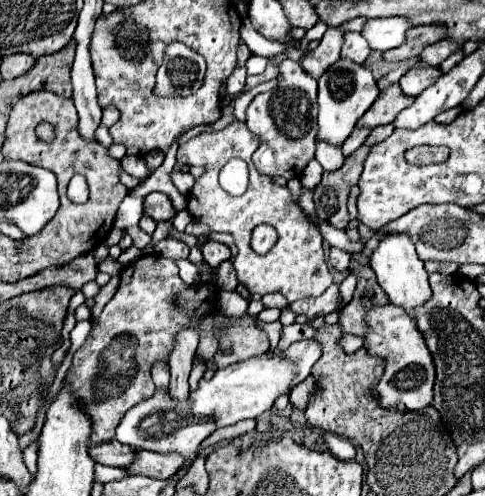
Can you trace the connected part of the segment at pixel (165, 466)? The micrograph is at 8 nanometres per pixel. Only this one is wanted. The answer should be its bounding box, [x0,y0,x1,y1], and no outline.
[126,451,184,479]

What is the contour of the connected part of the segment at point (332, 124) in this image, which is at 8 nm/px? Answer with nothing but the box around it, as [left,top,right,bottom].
[316,57,378,143]

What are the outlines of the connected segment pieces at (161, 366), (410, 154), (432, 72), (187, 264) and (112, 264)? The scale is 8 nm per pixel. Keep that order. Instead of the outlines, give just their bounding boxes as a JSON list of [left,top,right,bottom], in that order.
[[152,363,170,389],[406,147,448,165],[400,61,442,95],[176,259,200,285],[98,256,122,276]]

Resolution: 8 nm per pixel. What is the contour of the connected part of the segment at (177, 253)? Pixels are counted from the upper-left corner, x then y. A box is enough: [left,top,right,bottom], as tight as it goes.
[156,237,190,259]

